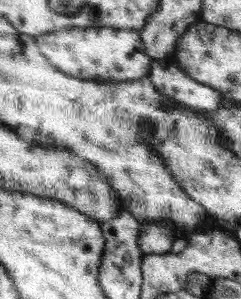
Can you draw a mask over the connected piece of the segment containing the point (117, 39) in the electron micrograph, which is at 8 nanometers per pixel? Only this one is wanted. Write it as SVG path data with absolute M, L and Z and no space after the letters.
M71 28L44 34L35 41L53 67L74 78L122 82L140 80L152 72L153 58L144 51L140 31L136 29Z

